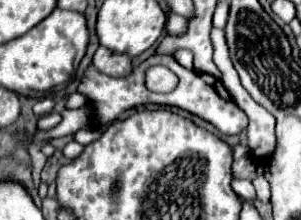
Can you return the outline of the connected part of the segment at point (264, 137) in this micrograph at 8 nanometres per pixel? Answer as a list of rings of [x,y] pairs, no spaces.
[[[213,28],[213,30],[211,30],[211,42],[213,42],[213,50],[215,50],[215,52],[213,52],[213,62],[215,62],[215,66],[217,66],[219,72],[221,72],[221,82],[225,84],[225,88],[227,88],[229,94],[233,96],[235,104],[237,104],[237,106],[247,114],[247,118],[249,118],[249,126],[247,126],[247,146],[251,148],[253,156],[261,158],[263,164],[267,164],[269,158],[271,158],[271,156],[275,154],[275,150],[277,150],[275,118],[273,118],[273,114],[269,114],[261,104],[253,102],[253,98],[249,96],[249,92],[243,90],[243,86],[241,86],[241,82],[239,82],[239,76],[237,76],[237,72],[235,72],[231,60],[229,60],[229,52],[227,52],[227,44],[225,44],[225,34],[223,34],[223,30]]]

